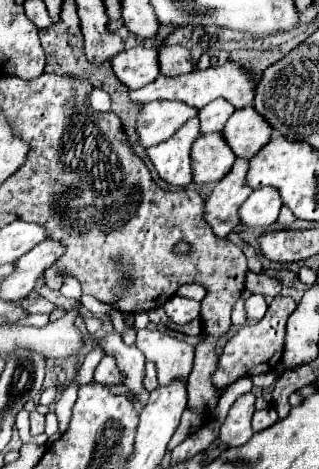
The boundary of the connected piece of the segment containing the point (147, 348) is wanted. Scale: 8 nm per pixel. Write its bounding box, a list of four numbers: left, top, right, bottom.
[138,330,194,386]

